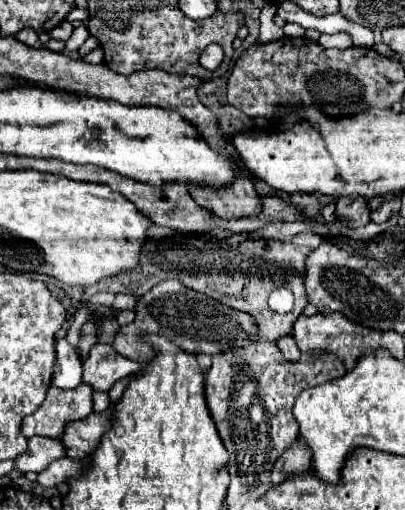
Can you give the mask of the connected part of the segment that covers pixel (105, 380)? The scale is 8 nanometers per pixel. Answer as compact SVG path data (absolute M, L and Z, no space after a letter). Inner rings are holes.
M96 344L88 358L82 360L82 368L82 382L90 384L94 390L108 392L116 380L136 374L142 366L114 352L110 344Z

